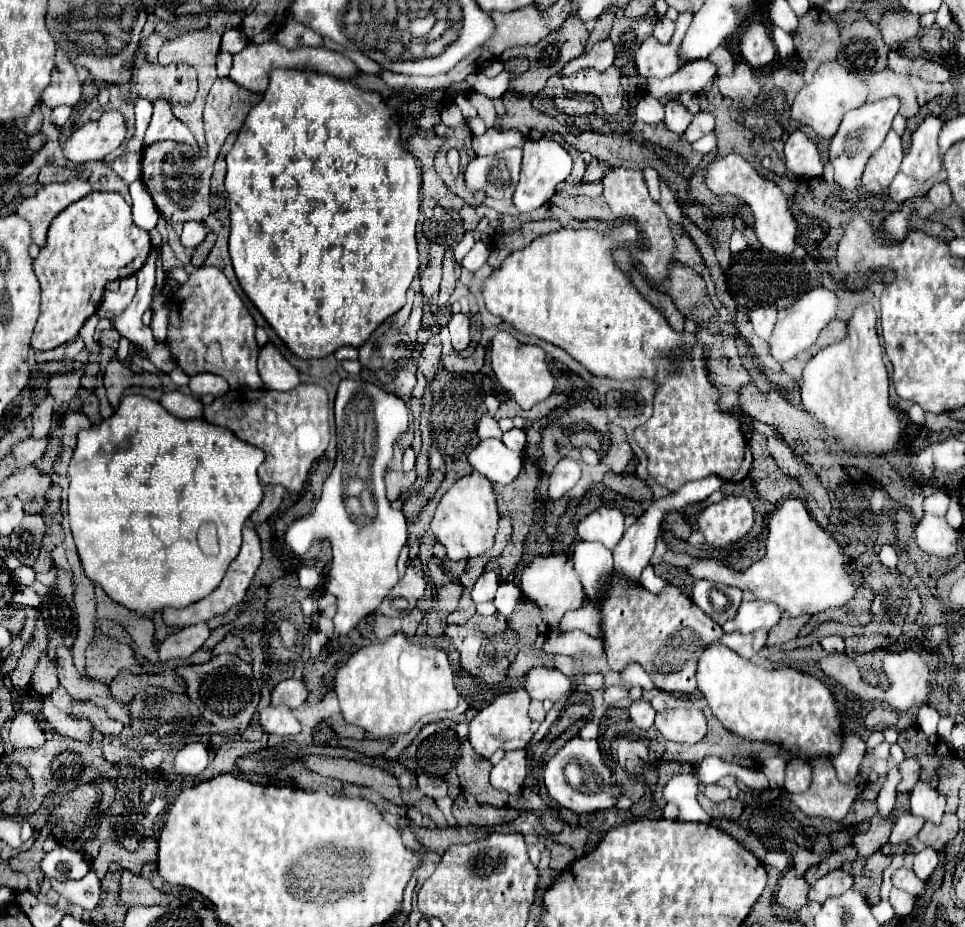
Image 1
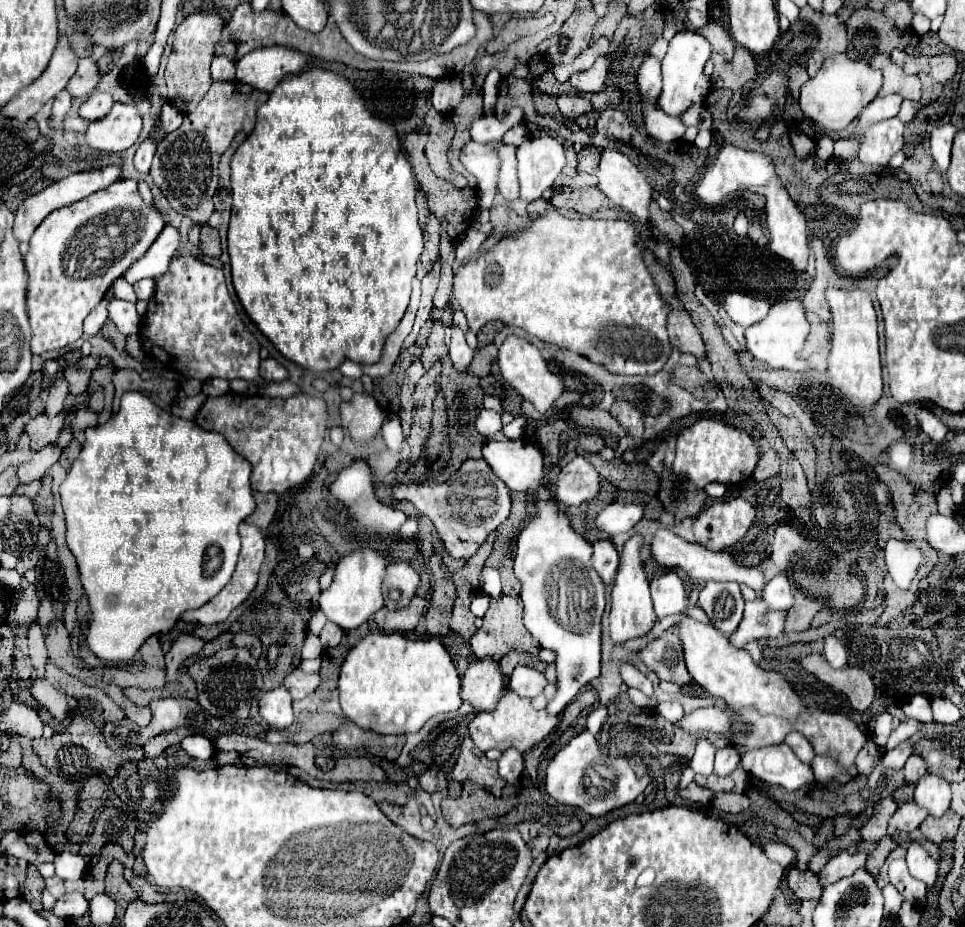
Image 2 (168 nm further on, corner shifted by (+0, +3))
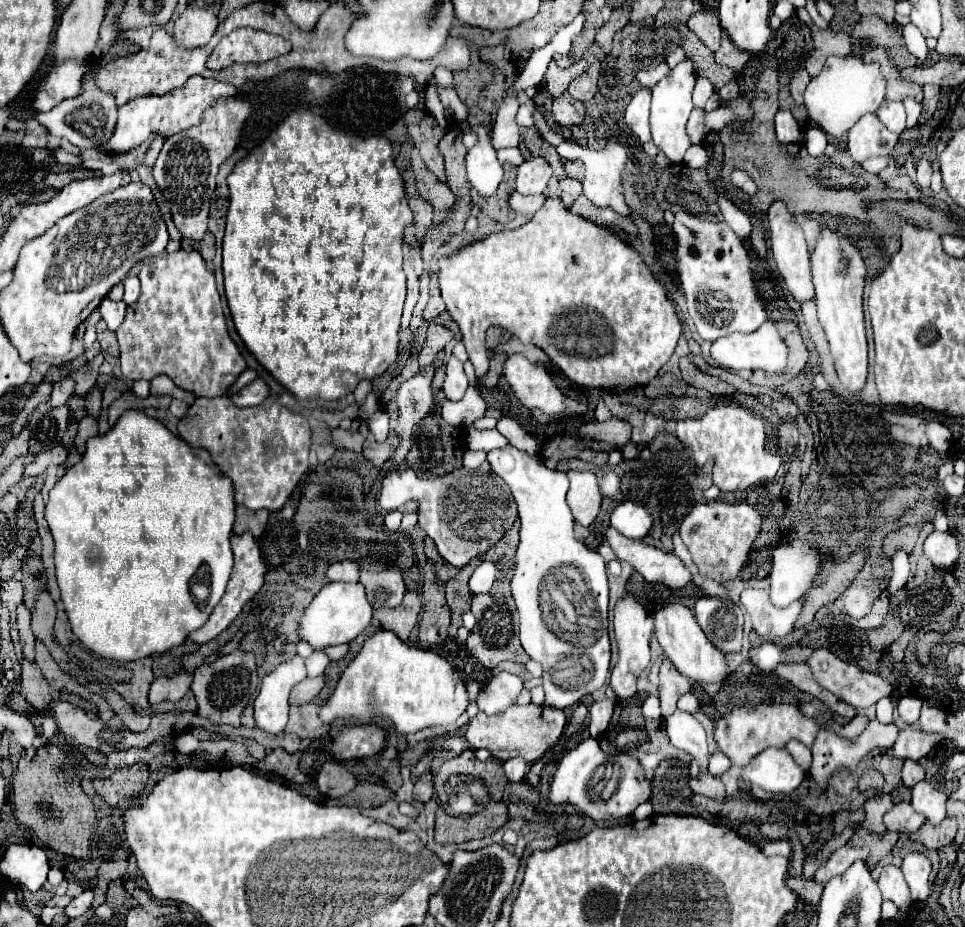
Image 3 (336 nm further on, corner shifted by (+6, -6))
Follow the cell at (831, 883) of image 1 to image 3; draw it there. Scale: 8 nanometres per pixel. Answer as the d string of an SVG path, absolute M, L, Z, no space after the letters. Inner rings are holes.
M843 845L843 847L839 847L837 851L831 853L831 857L827 859L825 865L821 865L817 869L815 881L825 885L829 879L833 879L837 875L843 875L849 865L853 865L857 859L865 859L867 855L869 855L867 847L849 847L849 845Z

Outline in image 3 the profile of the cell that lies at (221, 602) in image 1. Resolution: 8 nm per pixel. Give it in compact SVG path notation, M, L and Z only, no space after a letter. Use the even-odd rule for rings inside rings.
M245 531L245 533L241 533L241 535L231 535L231 547L233 547L233 553L235 553L235 567L233 567L233 573L231 573L227 591L225 591L223 599L219 601L219 605L213 609L209 621L207 621L199 631L195 631L193 635L189 635L191 641L195 641L195 643L199 643L199 645L201 645L201 643L207 643L207 641L211 641L211 639L215 639L217 635L221 635L221 633L233 623L233 619L241 613L241 609L245 607L245 603L247 603L249 599L253 599L255 593L263 587L263 577L265 577L267 569L265 569L265 563L263 563L263 559L261 559L259 545L255 543L253 535L251 535L249 531Z

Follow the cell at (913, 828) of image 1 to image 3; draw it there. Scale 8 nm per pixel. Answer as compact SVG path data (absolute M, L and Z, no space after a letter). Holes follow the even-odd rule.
M897 803L885 813L885 825L889 831L915 833L925 823L925 817L917 813L909 803Z

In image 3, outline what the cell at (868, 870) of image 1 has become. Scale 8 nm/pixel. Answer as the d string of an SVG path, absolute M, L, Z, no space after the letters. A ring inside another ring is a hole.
M857 829L855 837L853 837L853 845L867 845L871 849L871 853L867 857L867 865L869 865L869 869L873 869L895 847L897 839L899 839L899 833L893 833L893 831L877 835L877 833Z

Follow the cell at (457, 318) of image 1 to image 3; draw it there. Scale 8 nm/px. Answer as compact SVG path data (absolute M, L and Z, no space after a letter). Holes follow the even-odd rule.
M451 357L447 361L447 375L445 375L445 381L443 381L443 393L449 401L459 401L465 391L469 387L469 381L467 381L467 375L463 371L463 363L455 357Z

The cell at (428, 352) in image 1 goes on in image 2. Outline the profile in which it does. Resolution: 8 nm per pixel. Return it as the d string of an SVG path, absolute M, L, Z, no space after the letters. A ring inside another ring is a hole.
M435 321L431 334L429 334L429 340L427 340L427 346L423 348L423 354L421 354L421 362L423 366L429 370L437 360L445 358L447 356L447 344L445 344L445 327L438 321Z

